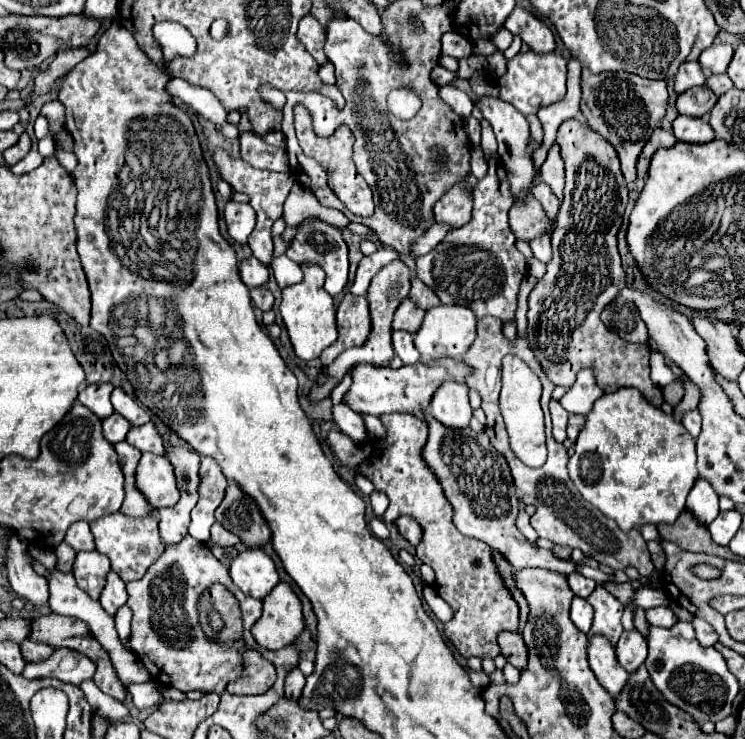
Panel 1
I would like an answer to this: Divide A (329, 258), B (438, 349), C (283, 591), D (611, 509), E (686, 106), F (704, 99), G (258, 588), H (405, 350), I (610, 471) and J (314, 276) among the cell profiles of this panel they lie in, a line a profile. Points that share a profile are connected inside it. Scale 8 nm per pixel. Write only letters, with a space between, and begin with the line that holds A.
A
B
C
D I
E F
G
H
J

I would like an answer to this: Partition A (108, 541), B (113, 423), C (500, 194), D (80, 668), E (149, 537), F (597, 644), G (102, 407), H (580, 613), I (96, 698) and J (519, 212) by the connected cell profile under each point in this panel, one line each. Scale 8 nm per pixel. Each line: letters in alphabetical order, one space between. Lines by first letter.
A E
B
C
D
F
G
H
I
J

